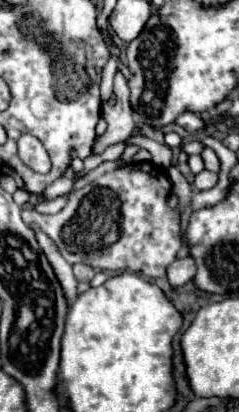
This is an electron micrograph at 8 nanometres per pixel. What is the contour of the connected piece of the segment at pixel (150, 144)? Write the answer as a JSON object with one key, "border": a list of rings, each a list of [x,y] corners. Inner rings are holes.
{"border":[[[131,136],[127,142],[129,144],[137,144],[137,146],[149,150],[151,156],[153,156],[153,164],[157,164],[161,168],[169,168],[171,166],[173,150],[167,144],[159,144],[155,140],[151,140],[151,138],[145,138],[145,136]]]}

